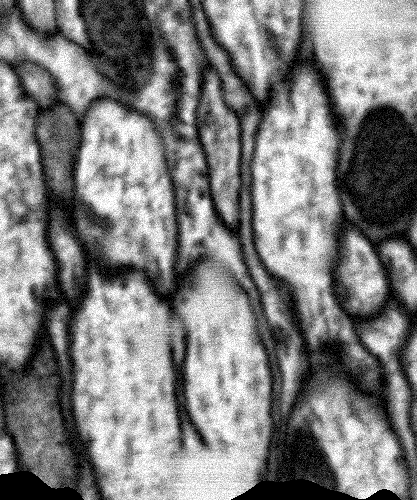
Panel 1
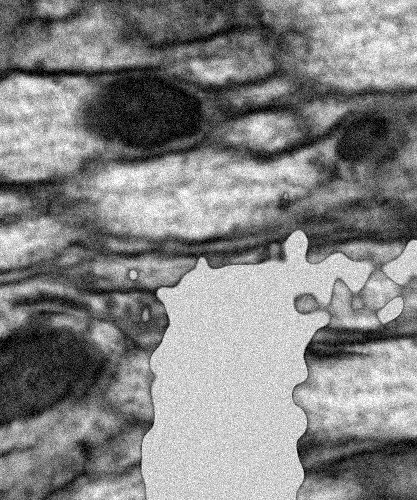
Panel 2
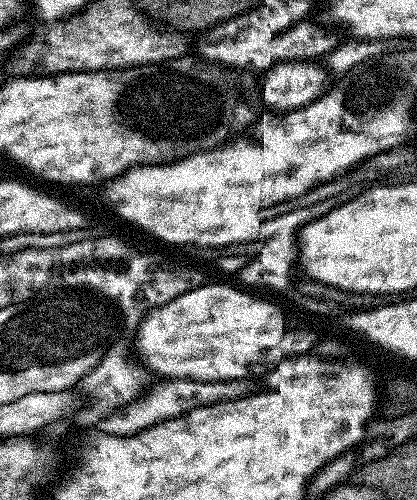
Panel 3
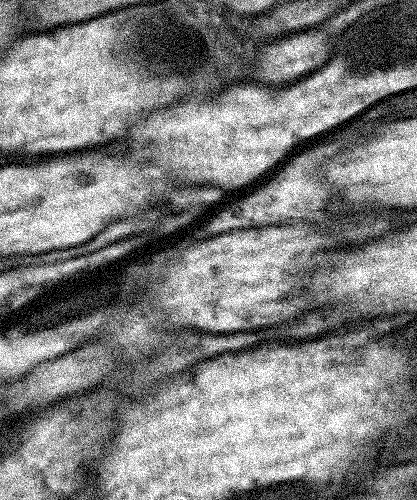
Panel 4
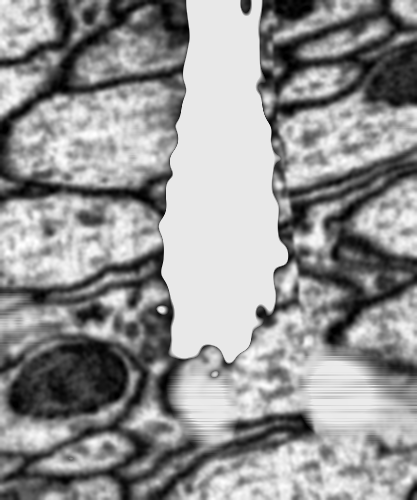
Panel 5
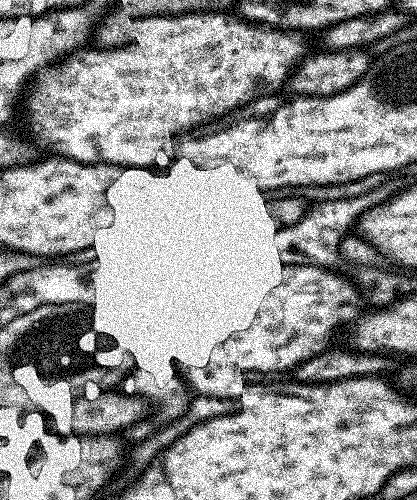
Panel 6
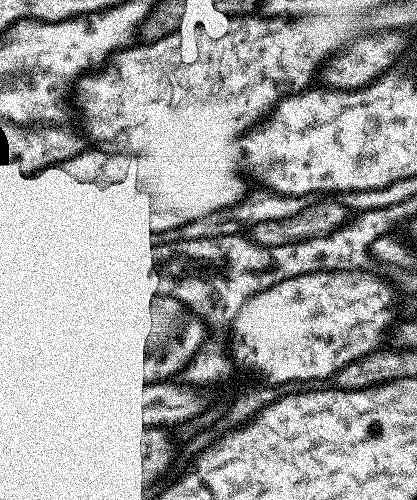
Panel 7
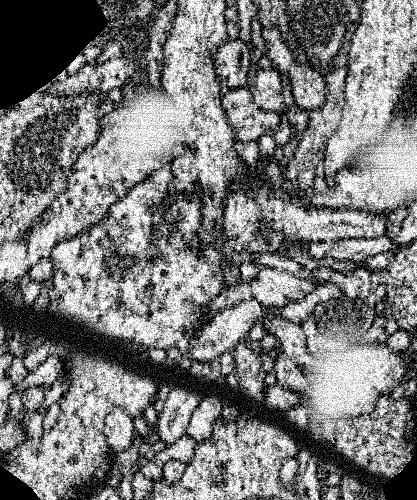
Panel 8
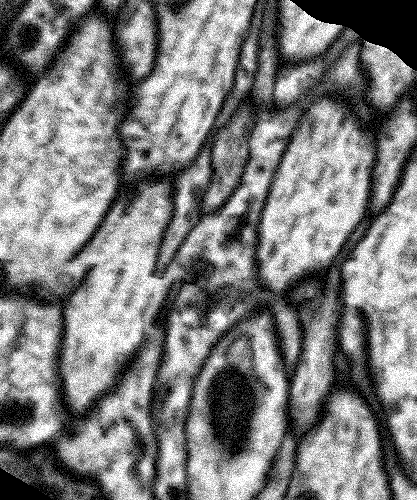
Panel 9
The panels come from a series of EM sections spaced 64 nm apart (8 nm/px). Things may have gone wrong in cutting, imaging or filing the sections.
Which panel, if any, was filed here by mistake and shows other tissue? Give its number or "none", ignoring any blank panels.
8

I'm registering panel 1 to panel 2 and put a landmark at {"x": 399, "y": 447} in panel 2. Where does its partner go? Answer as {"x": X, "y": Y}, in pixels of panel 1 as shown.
{"x": 69, "y": 415}

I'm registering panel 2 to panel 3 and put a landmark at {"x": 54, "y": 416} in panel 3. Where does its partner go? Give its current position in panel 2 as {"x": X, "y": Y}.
{"x": 44, "y": 471}

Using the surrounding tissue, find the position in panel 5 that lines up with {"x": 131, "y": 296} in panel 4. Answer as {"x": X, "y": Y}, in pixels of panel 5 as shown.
{"x": 130, "y": 392}

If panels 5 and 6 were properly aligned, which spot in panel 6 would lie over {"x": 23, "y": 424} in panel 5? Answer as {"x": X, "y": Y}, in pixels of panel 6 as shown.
{"x": 9, "y": 386}

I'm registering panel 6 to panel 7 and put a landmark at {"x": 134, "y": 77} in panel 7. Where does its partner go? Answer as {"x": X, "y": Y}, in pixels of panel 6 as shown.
{"x": 106, "y": 82}

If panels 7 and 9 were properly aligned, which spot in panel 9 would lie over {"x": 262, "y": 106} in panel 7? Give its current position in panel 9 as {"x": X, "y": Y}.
{"x": 105, "y": 147}

